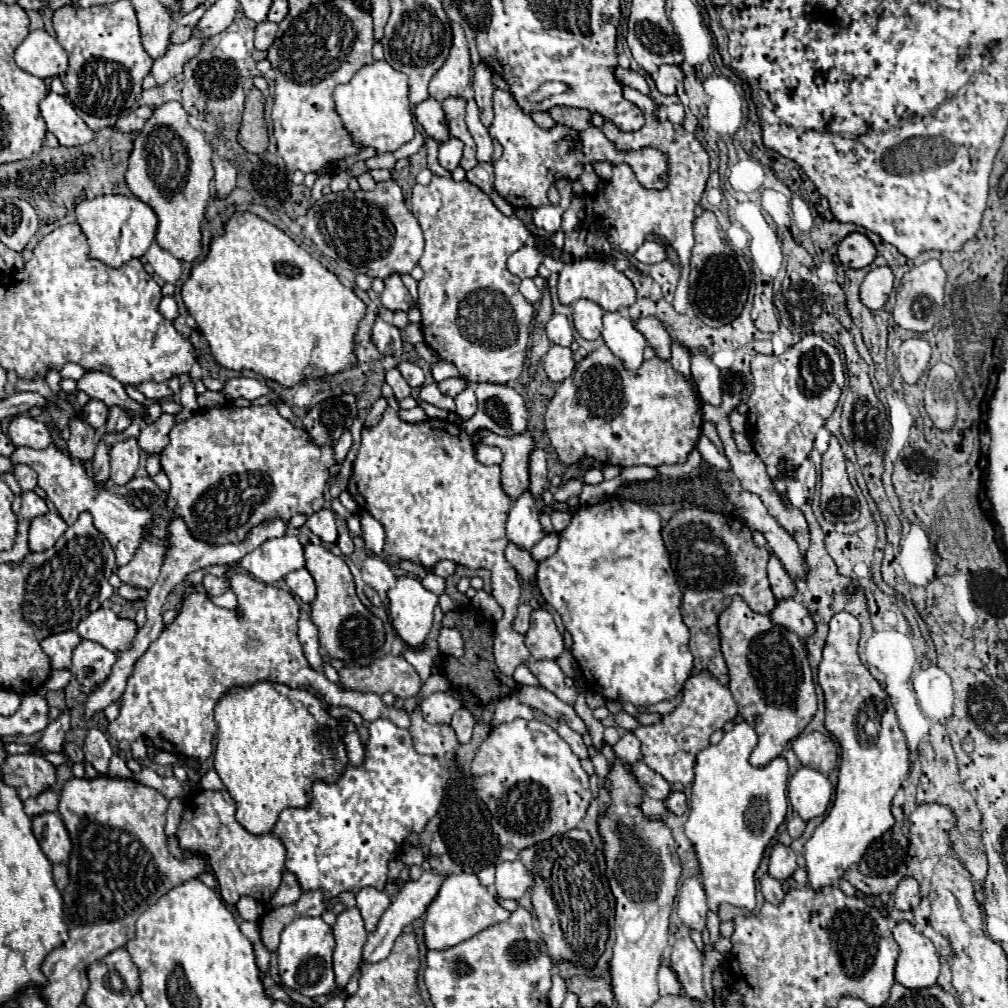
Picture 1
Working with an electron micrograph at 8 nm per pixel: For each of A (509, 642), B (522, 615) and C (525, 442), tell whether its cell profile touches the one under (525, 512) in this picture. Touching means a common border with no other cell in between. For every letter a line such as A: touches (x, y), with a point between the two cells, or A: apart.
A: touches (506, 522)
B: apart
C: touches (521, 495)

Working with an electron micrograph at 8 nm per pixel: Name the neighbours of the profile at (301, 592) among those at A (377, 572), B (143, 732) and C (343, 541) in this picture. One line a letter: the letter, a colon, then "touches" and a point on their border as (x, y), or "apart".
A: apart
B: touches (293, 595)
C: apart

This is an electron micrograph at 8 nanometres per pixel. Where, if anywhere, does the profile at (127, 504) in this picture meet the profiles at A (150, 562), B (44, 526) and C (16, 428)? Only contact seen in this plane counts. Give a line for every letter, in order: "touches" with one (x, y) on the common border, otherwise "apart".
A: touches (133, 554)
B: touches (61, 518)
C: touches (33, 448)

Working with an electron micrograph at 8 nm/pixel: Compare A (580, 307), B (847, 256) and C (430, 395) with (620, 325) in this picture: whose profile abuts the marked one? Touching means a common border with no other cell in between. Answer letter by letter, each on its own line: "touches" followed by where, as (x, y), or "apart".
A: touches (602, 324)
B: apart
C: apart

